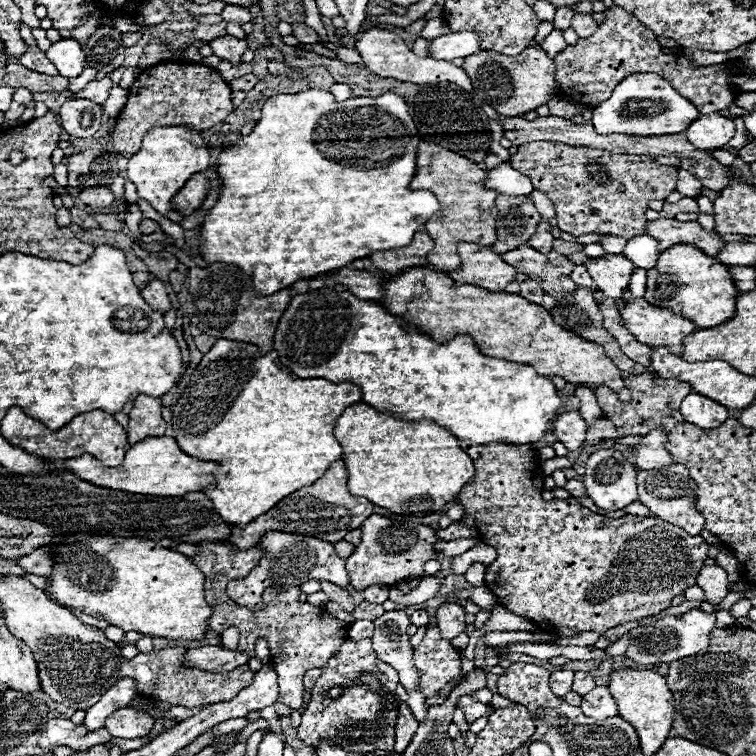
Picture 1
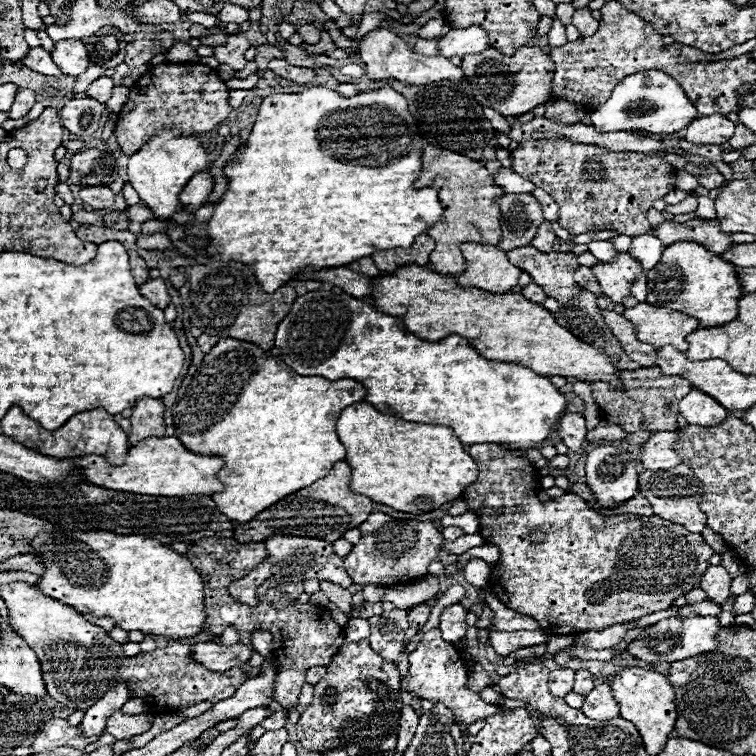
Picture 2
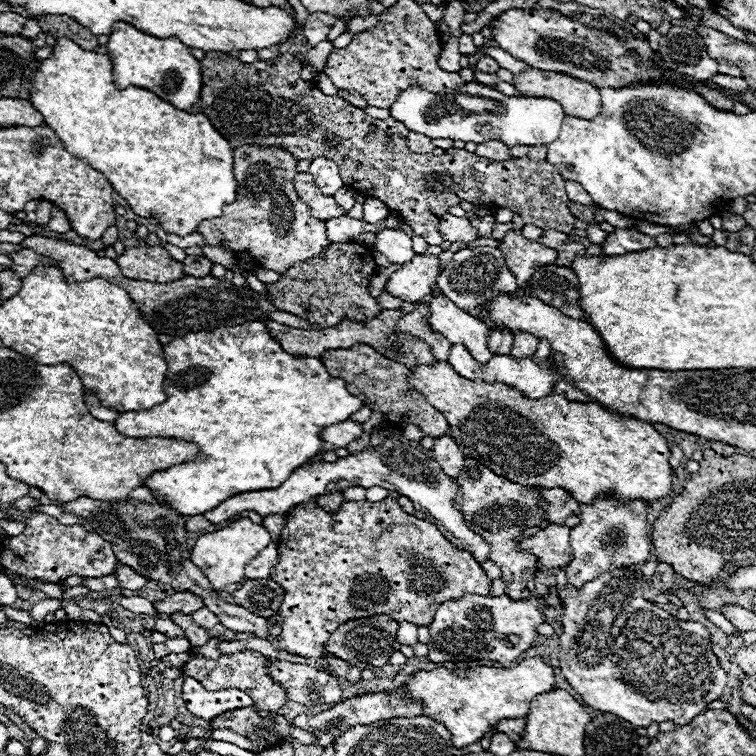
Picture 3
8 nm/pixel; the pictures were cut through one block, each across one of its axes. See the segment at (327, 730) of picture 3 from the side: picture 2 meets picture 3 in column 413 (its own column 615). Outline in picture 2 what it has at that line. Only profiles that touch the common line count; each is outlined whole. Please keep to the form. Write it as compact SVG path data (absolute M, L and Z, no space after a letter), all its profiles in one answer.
M608 684L596 686L588 696L582 706L582 712L592 718L592 720L612 720L620 716L618 712L618 702L612 696L612 690Z

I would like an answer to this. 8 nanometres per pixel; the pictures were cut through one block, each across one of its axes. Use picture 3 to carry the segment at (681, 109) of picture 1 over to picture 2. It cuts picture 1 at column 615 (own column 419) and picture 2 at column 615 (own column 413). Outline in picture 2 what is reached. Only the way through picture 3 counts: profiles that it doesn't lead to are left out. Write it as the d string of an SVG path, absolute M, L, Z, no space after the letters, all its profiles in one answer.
M644 70L624 78L612 92L612 96L598 106L590 118L598 132L620 132L620 130L644 130L650 134L676 134L684 130L698 116L694 104L686 98L670 74L662 70Z

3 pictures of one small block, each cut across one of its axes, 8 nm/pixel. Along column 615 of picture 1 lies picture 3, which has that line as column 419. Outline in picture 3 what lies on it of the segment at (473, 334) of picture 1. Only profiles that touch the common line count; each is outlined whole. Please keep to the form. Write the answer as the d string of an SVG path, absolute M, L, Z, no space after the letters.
M438 360L430 366L414 366L410 382L424 394L428 404L444 414L450 424L448 436L454 438L464 456L482 462L486 468L512 482L540 488L564 488L582 504L590 504L600 492L612 492L618 500L642 498L646 502L660 500L670 492L670 448L648 422L612 414L596 402L570 402L558 394L532 400L504 382L488 384L484 380L464 378L456 374L448 362Z

